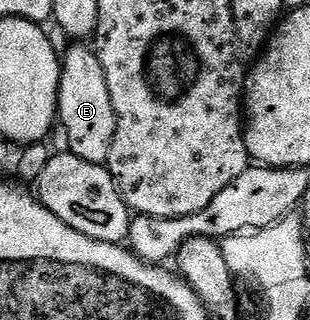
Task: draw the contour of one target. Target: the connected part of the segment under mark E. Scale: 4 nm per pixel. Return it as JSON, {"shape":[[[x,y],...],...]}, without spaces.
{"shape":[[[73,46],[69,53],[64,53],[61,60],[61,81],[57,87],[57,115],[59,124],[65,127],[65,140],[69,143],[68,151],[83,162],[105,166],[109,163],[111,142],[115,136],[115,116],[111,106],[111,98],[107,90],[107,82],[96,51],[89,46]]]}

